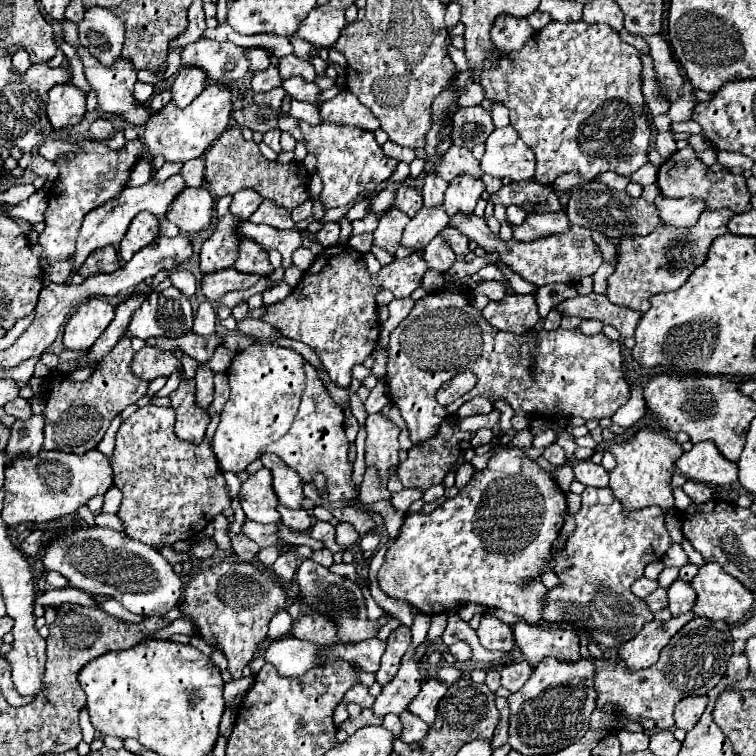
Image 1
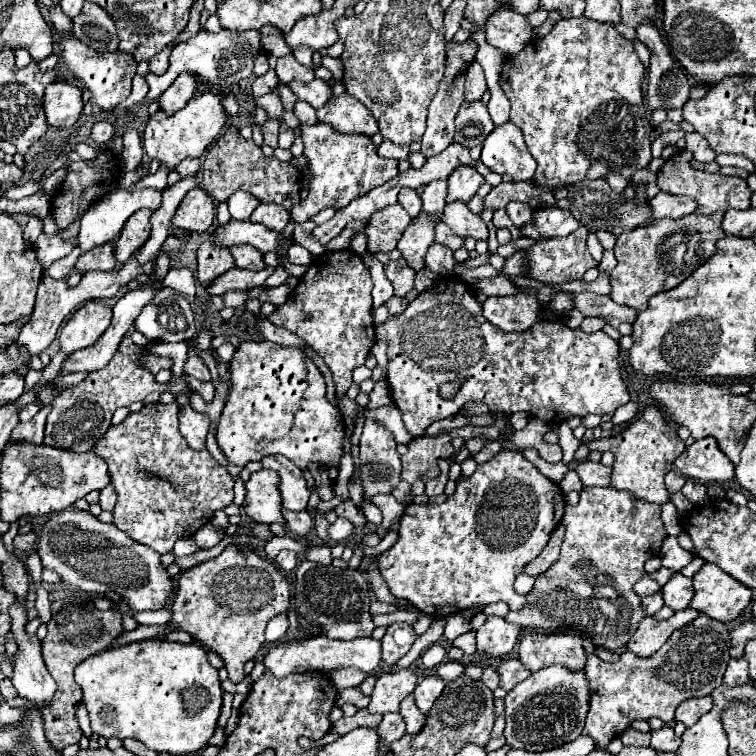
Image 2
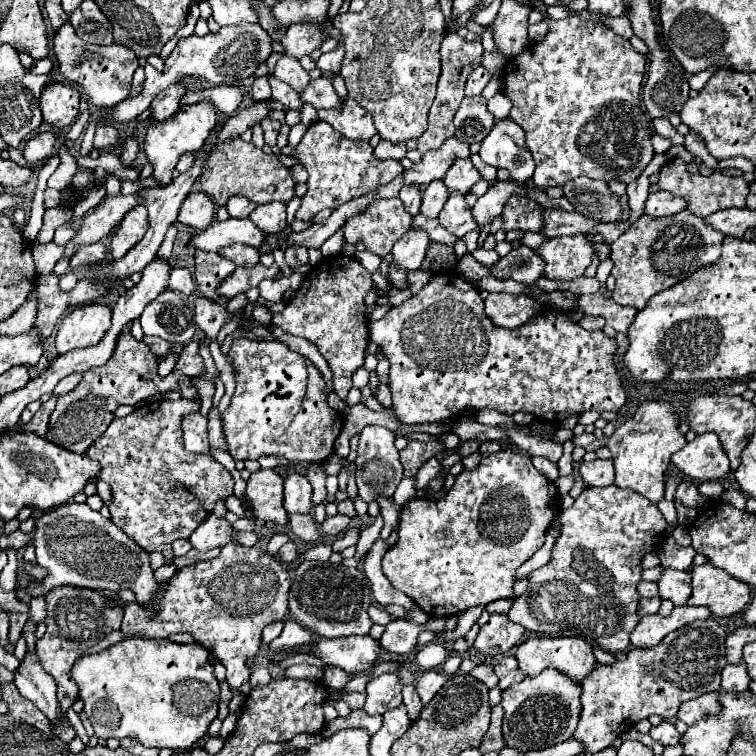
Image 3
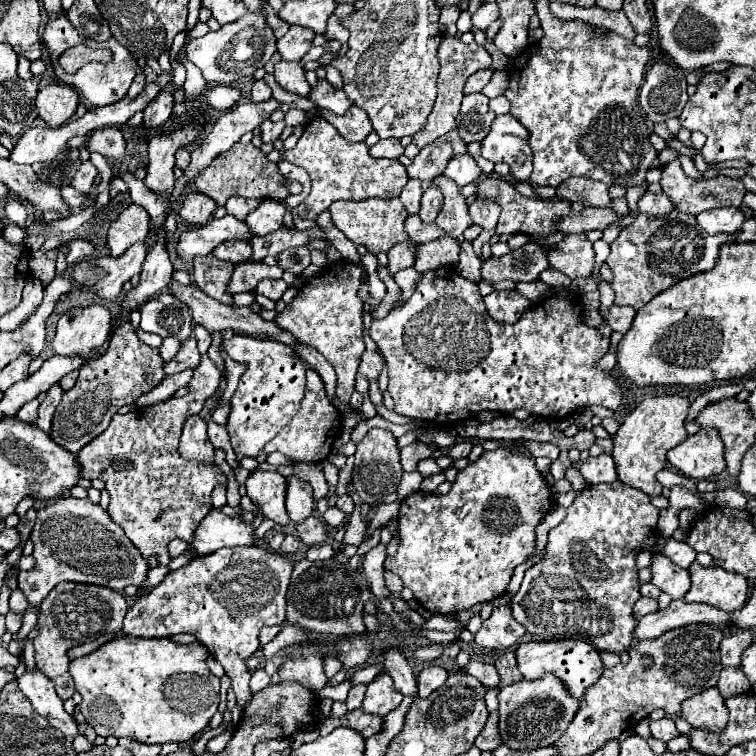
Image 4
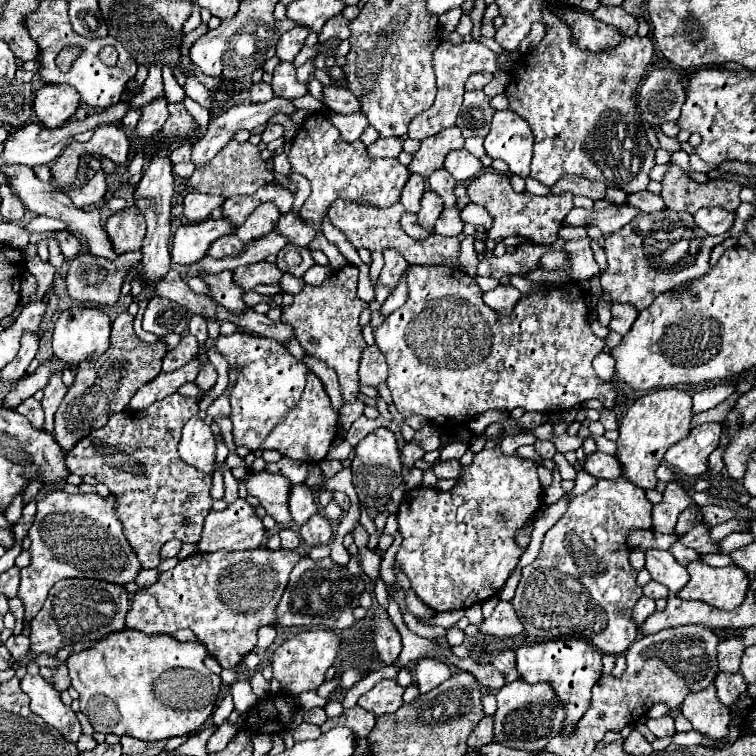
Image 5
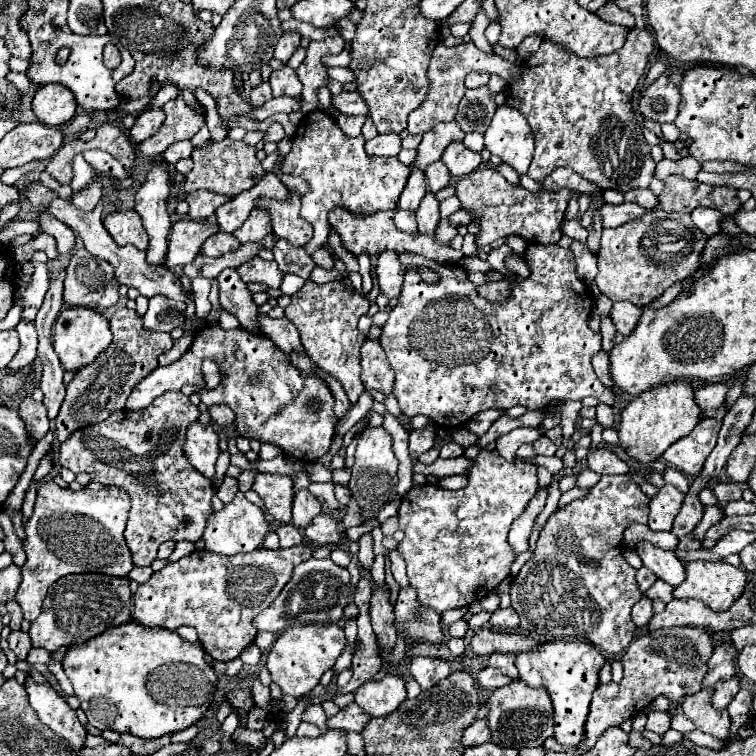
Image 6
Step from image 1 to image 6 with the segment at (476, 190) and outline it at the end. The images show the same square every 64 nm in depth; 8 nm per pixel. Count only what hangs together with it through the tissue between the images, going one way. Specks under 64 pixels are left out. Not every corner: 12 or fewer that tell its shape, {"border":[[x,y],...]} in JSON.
{"border":[[452,142],[442,156],[452,176],[474,172],[482,156],[462,142]]}

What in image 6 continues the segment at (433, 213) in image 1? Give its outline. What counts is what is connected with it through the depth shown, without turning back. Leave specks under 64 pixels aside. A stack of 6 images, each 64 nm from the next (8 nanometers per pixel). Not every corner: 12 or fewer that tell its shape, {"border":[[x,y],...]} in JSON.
{"border":[[396,252],[378,258],[378,282],[386,298],[402,290],[404,266]]}

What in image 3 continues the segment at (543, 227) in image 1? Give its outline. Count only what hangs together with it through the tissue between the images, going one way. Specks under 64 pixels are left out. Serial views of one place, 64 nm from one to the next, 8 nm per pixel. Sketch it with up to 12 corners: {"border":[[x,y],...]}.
{"border":[[550,210],[542,236],[588,234],[596,220],[580,212]]}

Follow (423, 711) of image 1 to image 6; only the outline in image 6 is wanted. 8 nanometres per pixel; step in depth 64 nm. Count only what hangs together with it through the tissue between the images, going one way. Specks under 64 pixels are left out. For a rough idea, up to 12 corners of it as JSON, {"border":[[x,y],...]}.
{"border":[[414,656],[410,672],[422,690],[450,674],[442,658]]}

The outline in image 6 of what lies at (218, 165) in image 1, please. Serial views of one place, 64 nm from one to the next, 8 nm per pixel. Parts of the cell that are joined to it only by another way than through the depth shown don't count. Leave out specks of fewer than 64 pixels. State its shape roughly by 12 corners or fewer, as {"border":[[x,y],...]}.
{"border":[[224,138],[194,148],[186,192],[226,196],[264,176],[256,150]]}

